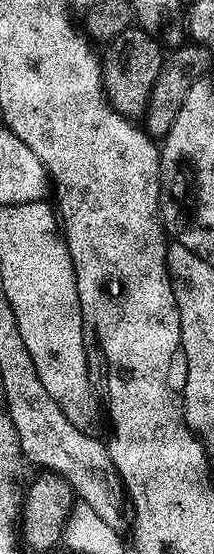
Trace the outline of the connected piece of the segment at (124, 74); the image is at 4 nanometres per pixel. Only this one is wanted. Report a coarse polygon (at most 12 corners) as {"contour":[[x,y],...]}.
{"contour":[[132,26],[107,41],[108,103],[143,117],[164,64],[160,41]]}

